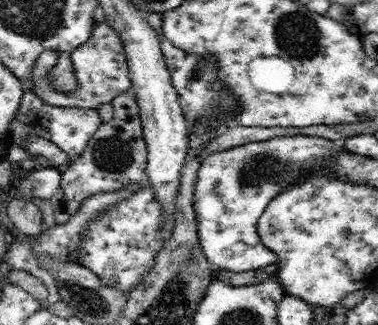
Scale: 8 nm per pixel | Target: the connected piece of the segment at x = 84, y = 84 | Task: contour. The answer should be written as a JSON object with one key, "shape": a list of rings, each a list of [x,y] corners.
{"shape":[[[102,17],[95,22],[91,38],[69,54],[69,58],[61,58],[53,49],[41,52],[35,59],[32,79],[38,97],[55,107],[97,109],[99,104],[111,103],[117,94],[132,89],[122,41]]]}

